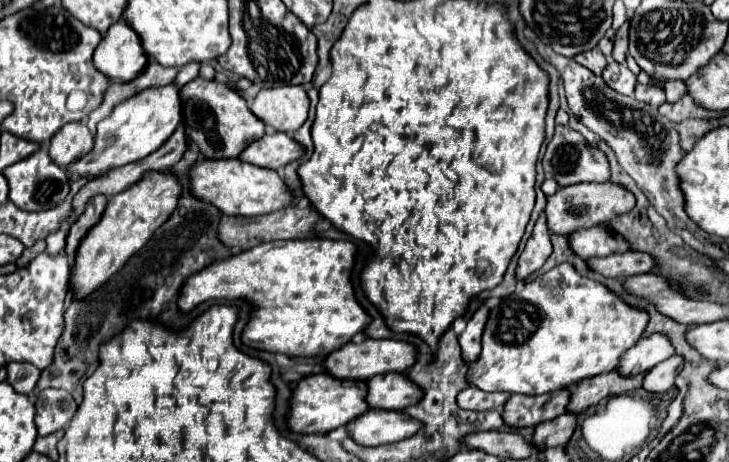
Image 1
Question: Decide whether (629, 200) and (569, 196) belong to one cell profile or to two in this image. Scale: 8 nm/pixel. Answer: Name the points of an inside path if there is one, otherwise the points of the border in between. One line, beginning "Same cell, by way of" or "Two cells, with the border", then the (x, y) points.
Same cell, by way of (598, 198)

